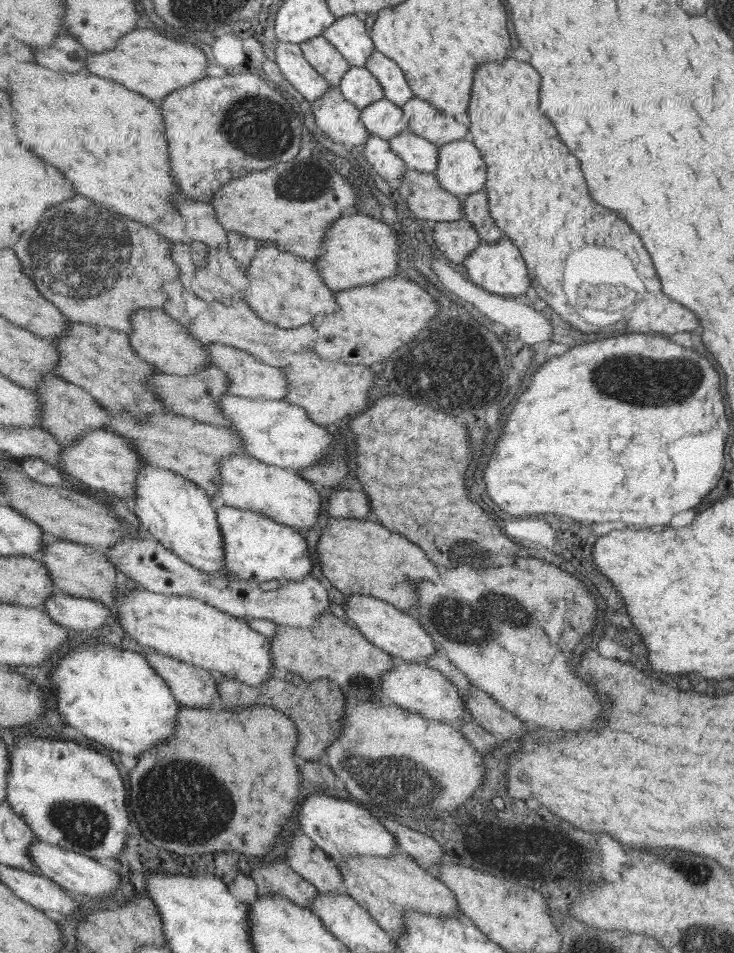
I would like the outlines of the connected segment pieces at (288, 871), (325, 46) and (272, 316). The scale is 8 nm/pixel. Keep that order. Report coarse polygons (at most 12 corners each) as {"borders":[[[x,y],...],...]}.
{"borders":[[[285,860],[250,877],[259,895],[279,895],[301,908],[318,890]],[[322,35],[298,44],[311,68],[337,87],[347,61]],[[258,247],[240,285],[251,310],[297,328],[338,309],[313,262]]]}

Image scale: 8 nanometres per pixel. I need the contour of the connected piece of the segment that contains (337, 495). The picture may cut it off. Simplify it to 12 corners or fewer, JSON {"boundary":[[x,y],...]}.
{"boundary":[[329,490],[323,509],[333,518],[372,517],[361,492]]}

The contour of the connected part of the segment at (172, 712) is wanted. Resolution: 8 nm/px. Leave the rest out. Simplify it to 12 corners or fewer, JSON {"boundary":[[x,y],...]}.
{"boundary":[[111,637],[50,671],[69,730],[141,758],[181,704]]}

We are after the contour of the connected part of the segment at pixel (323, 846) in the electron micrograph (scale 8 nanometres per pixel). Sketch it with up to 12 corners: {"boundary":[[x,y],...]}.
{"boundary":[[309,794],[300,832],[330,859],[391,856],[395,837],[366,809]]}

